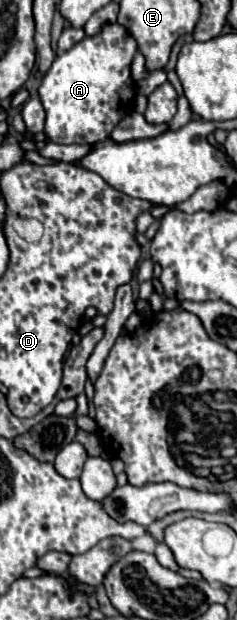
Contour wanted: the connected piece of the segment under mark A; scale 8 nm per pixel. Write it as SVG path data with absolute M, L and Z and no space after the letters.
M106 23L106 25L102 25L100 33L92 35L92 37L84 37L72 49L60 53L54 59L52 67L48 69L48 73L44 75L44 79L38 87L40 101L46 109L44 133L52 143L92 145L92 143L96 143L96 139L106 139L112 133L116 123L128 113L128 109L134 103L134 81L130 77L130 65L132 65L136 51L138 51L138 45L126 27L122 27L118 23Z

